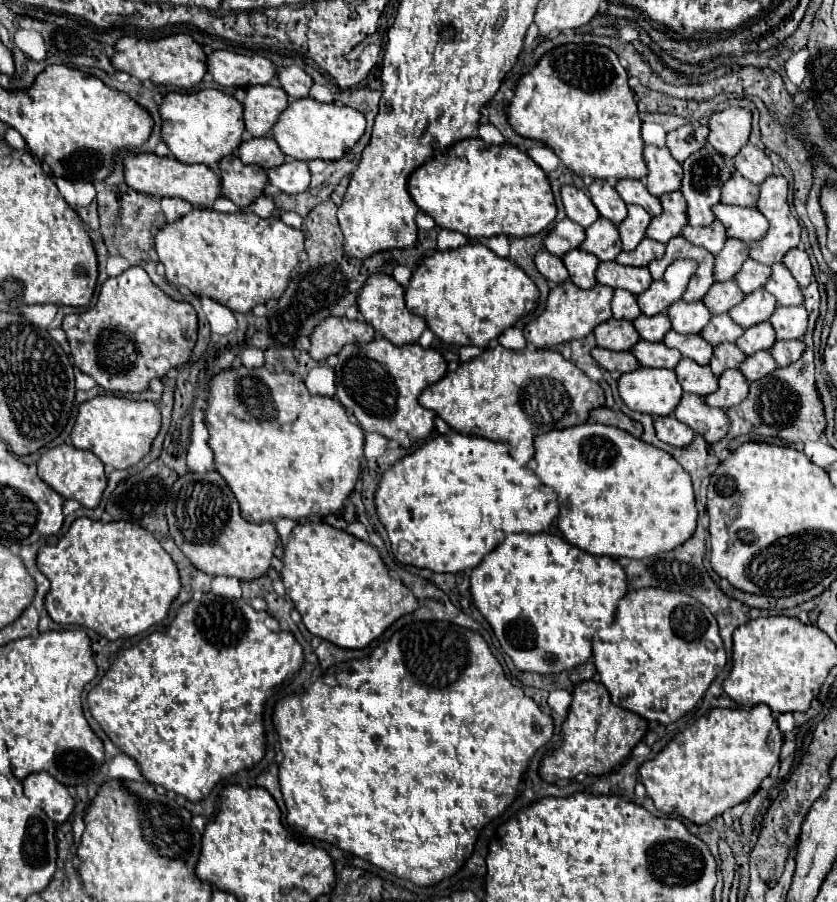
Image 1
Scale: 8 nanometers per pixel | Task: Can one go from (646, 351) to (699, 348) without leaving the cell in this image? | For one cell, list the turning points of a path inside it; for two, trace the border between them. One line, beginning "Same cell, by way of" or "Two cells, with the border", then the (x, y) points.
Two cells, with the border (663, 342), (668, 348), (679, 350), (682, 353), (683, 357)

